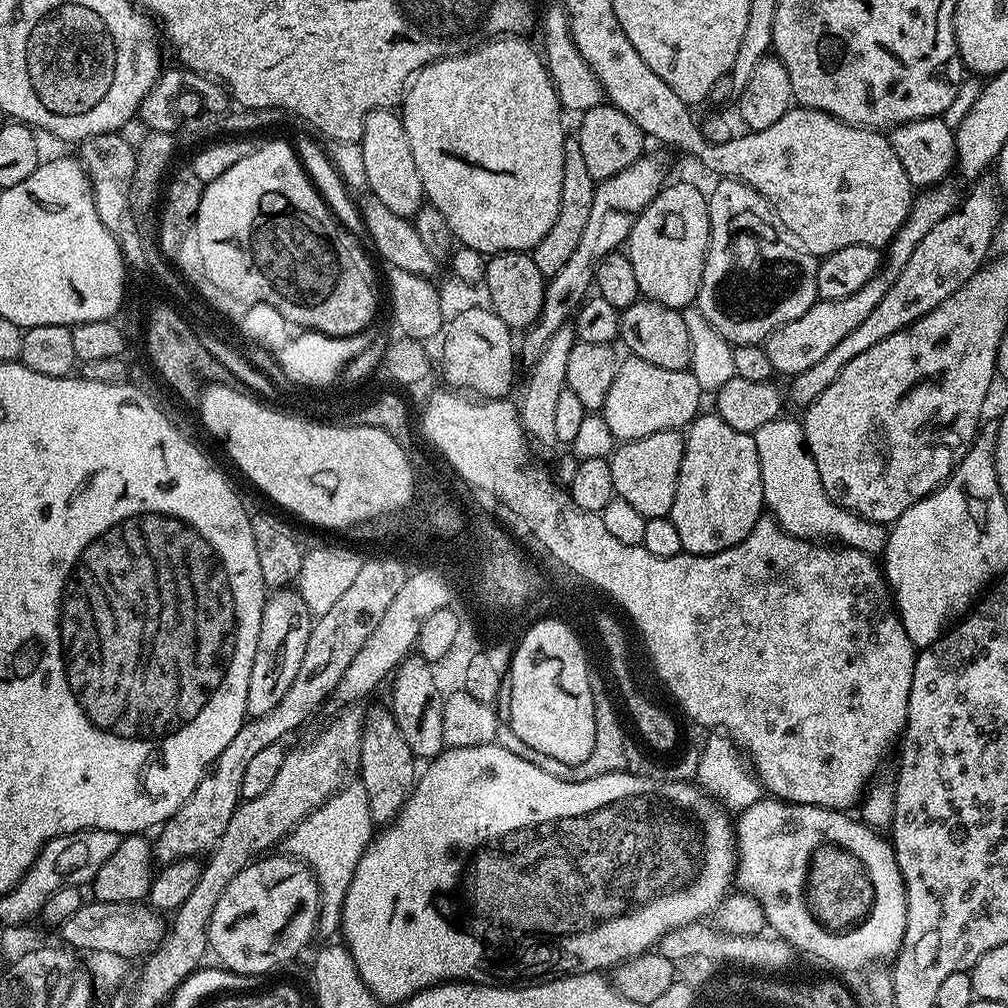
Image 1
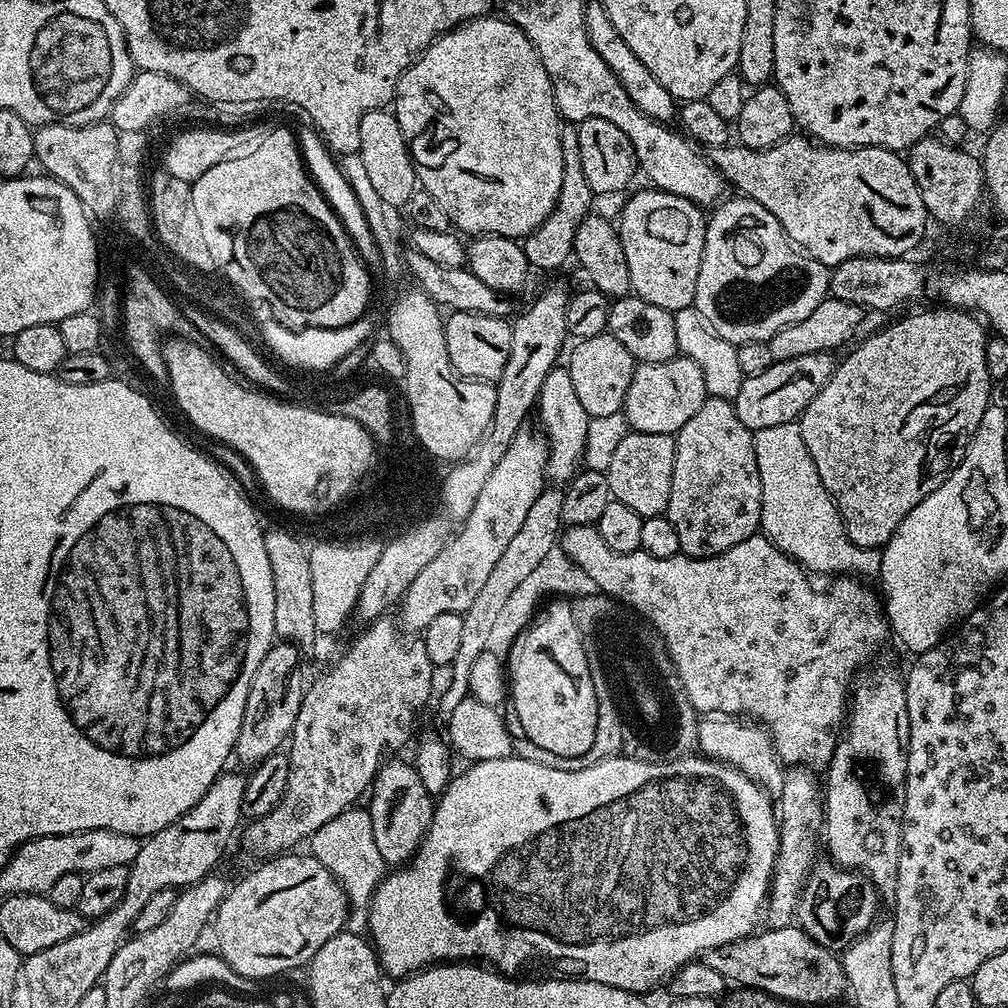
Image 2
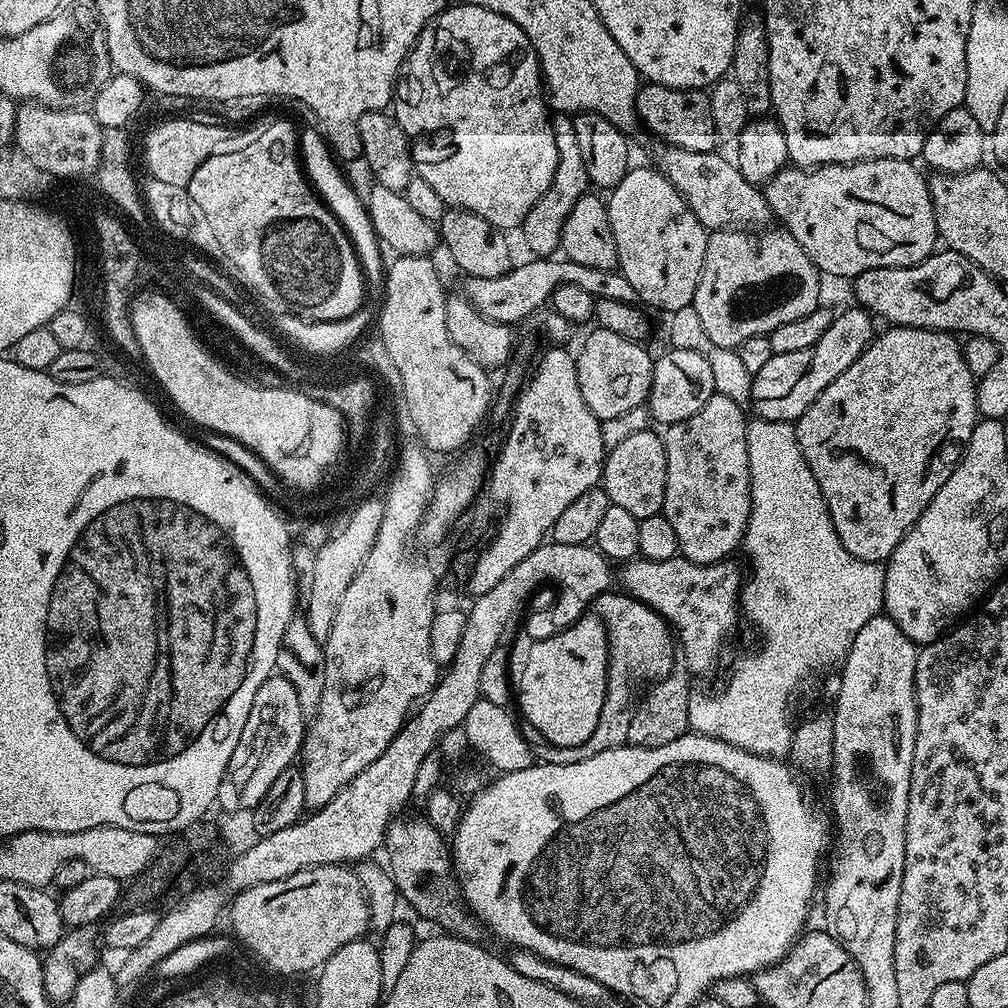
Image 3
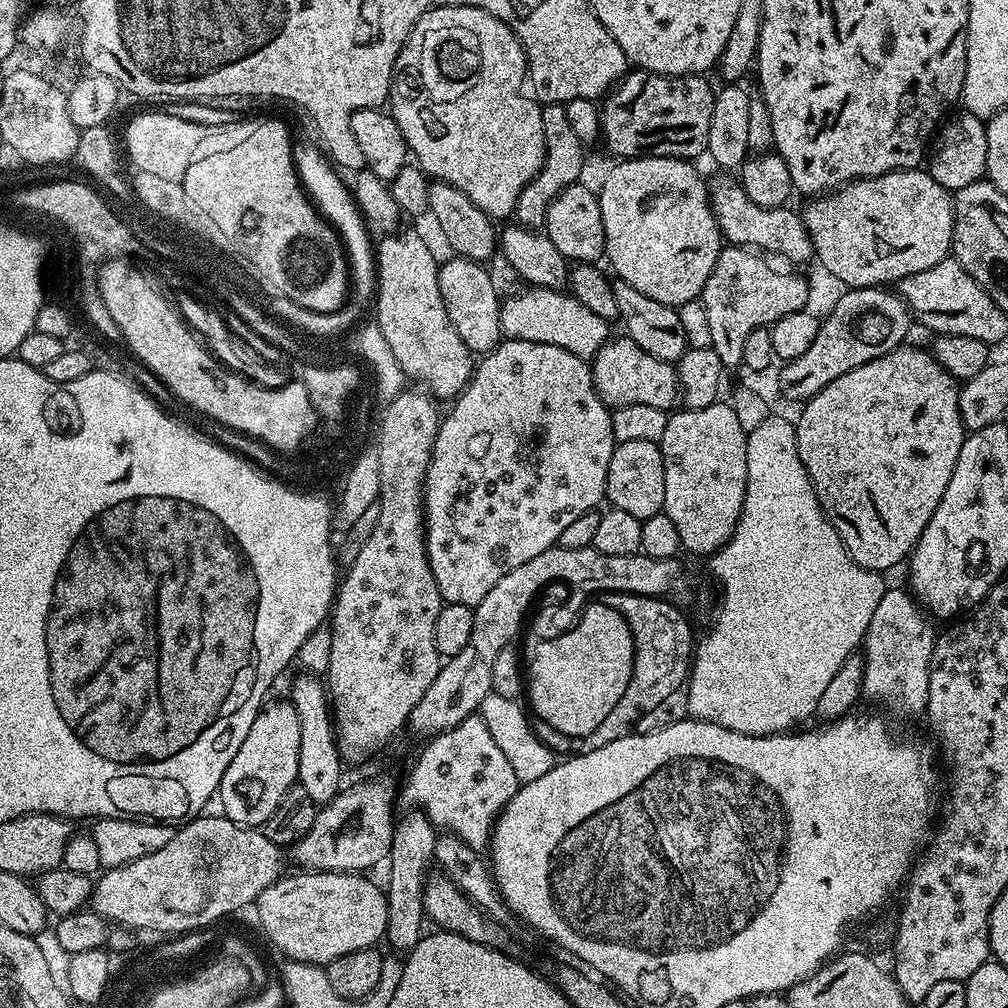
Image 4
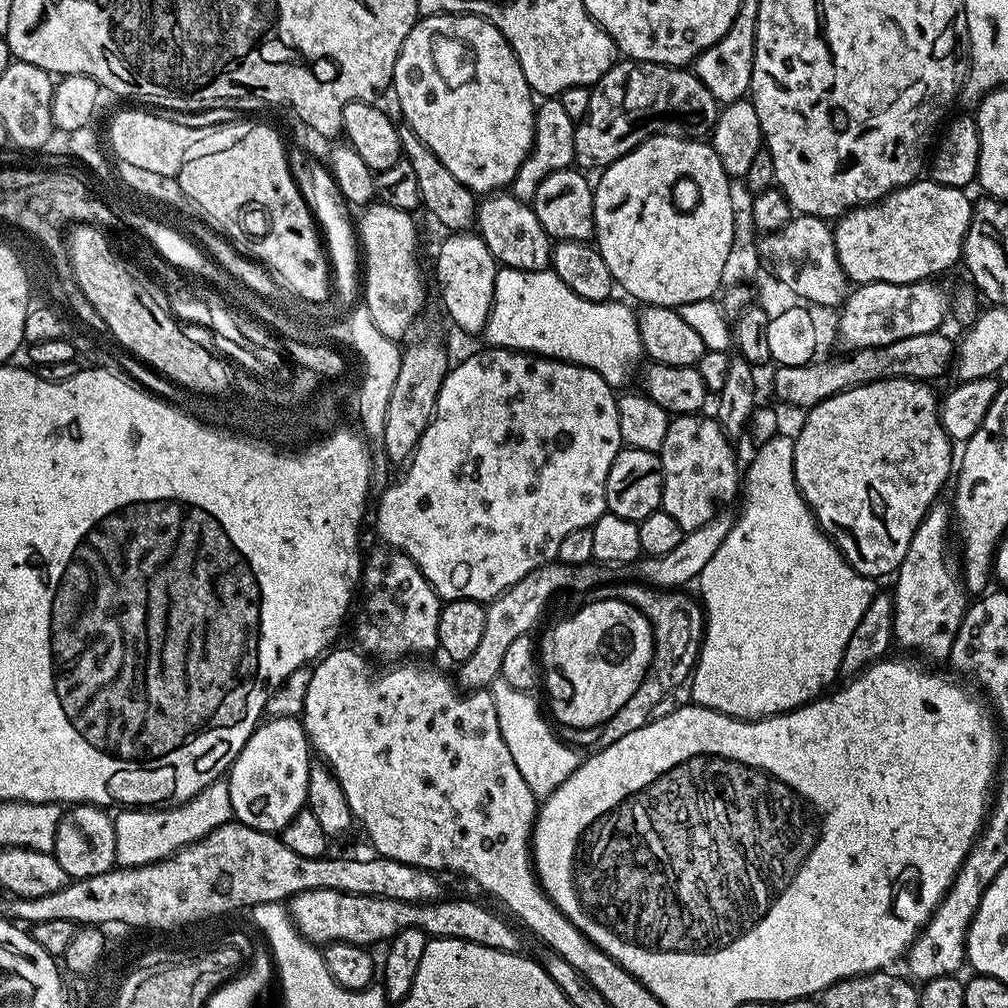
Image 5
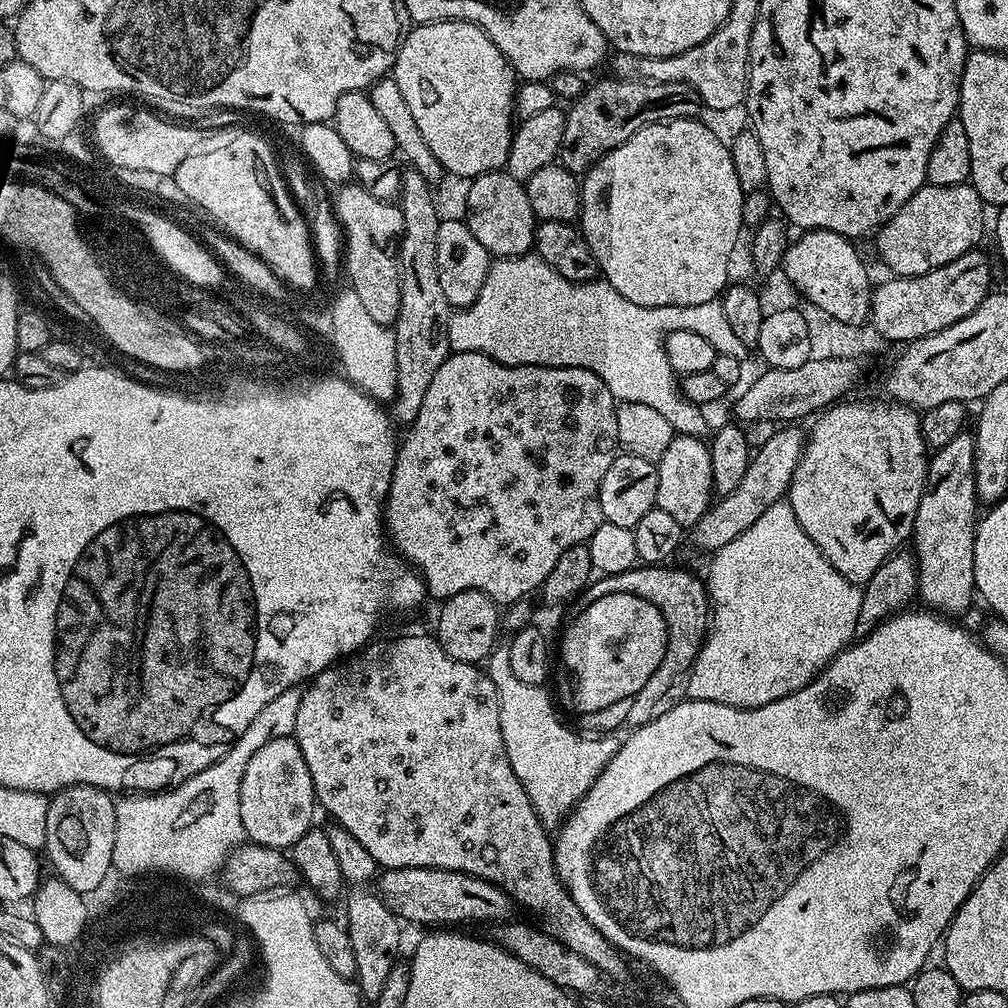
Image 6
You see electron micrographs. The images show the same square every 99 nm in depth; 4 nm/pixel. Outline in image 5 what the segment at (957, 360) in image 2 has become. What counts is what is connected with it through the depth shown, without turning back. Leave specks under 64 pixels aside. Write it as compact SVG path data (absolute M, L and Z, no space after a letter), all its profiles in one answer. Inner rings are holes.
M890 378L889 380L879 380L863 384L857 388L851 388L845 392L834 394L822 402L818 402L812 408L807 409L804 425L800 428L800 433L794 436L794 474L800 487L800 493L804 496L804 501L816 516L816 523L820 525L831 539L832 543L840 549L845 560L852 565L852 569L863 576L881 578L880 576L891 577L897 567L902 562L906 550L910 546L910 540L918 530L924 515L930 510L930 506L937 503L940 491L944 488L944 483L949 483L954 472L954 452L952 448L954 442L946 434L946 430L940 424L940 406L938 396L932 393L933 385L923 380L909 380L907 378Z

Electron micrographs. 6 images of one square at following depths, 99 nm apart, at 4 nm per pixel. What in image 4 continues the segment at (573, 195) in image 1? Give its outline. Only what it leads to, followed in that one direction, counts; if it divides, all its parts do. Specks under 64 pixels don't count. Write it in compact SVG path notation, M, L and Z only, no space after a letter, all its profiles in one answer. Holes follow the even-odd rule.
M544 104L540 109L542 126L544 127L544 164L536 177L518 194L518 202L514 213L517 225L533 230L544 227L544 219L550 210L550 202L566 190L566 186L577 183L581 179L580 171L584 168L585 145L580 143L578 134L570 126L570 118L566 118L566 107L562 104Z

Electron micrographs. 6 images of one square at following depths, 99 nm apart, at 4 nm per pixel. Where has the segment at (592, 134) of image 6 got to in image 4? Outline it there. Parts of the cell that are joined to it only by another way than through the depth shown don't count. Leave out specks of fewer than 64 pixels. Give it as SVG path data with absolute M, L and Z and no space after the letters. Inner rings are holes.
M632 70L627 73L603 97L602 107L600 108L600 131L602 133L602 144L605 144L610 151L616 155L616 158L631 158L633 156L672 156L676 160L686 160L689 162L695 161L695 156L704 156L708 150L708 139L710 138L710 118L714 115L714 98L717 94L715 87L711 88L707 84L703 75L697 74L694 76L663 76L657 72L645 72L643 70Z

